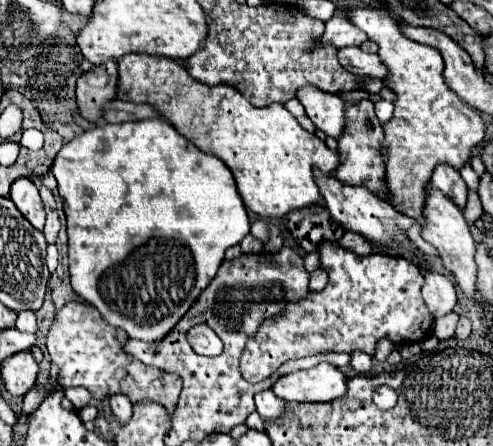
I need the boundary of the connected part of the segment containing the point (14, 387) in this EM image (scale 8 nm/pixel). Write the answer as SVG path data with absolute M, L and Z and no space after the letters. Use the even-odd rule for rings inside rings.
M31 352L13 354L13 358L1 362L1 380L15 398L23 398L35 386L37 374L39 364L33 360Z

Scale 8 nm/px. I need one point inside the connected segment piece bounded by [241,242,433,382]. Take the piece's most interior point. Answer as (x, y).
(369, 297)

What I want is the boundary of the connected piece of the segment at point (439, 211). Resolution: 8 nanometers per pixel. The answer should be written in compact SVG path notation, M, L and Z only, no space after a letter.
M429 186L427 188L427 206L423 210L423 216L425 216L425 226L423 226L421 236L431 246L435 246L435 250L439 254L439 260L443 262L445 270L455 276L461 292L467 298L475 298L475 294L477 294L477 264L475 264L477 242L471 236L471 230L469 230L469 224L463 218L463 212L447 196L443 196L439 190Z

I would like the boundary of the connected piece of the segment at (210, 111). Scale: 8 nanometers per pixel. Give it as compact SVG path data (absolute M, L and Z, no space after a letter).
M127 54L117 64L119 64L117 98L155 106L175 126L175 130L183 134L187 140L191 140L199 150L223 160L237 182L237 190L241 194L245 208L263 218L283 218L293 210L301 210L323 202L323 196L315 184L315 170L323 174L333 174L339 168L339 158L315 134L309 134L305 128L301 128L301 124L283 104L273 102L269 106L255 108L235 88L223 84L207 86L195 82L187 74L185 66L181 66L181 62L163 56Z

